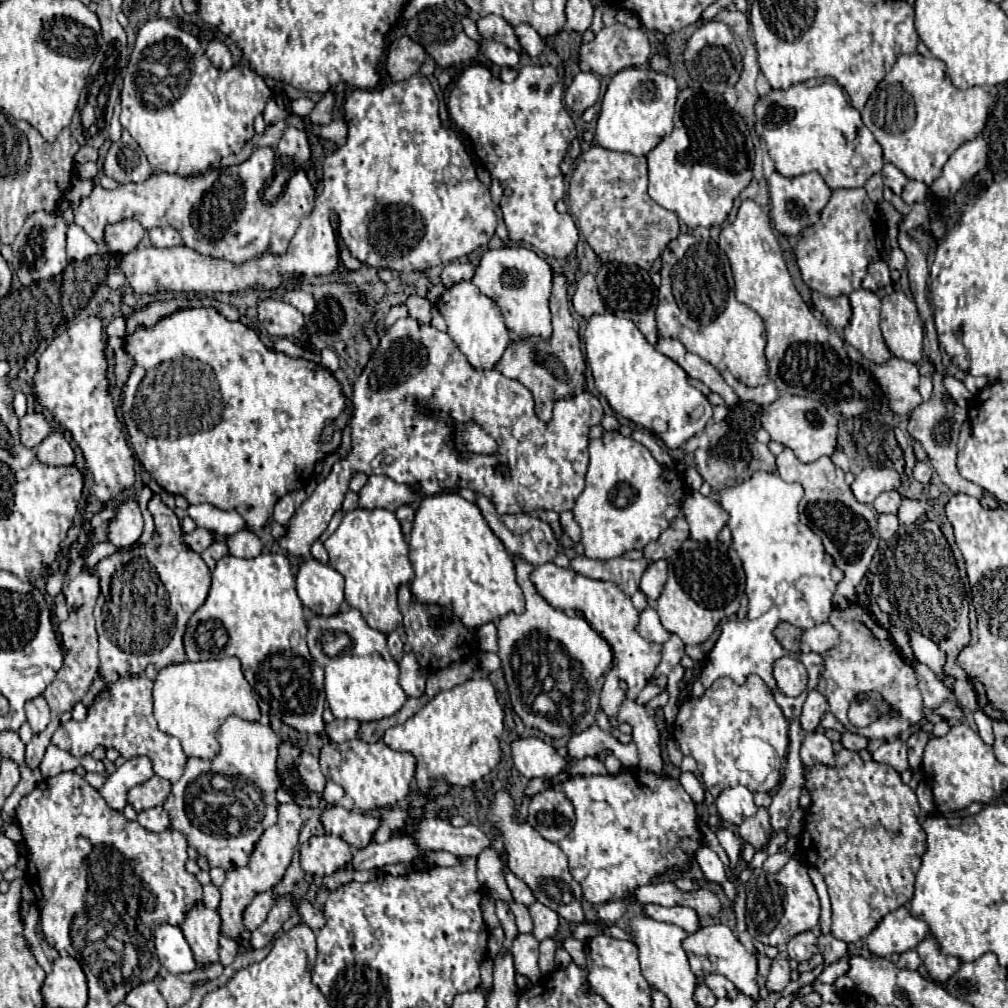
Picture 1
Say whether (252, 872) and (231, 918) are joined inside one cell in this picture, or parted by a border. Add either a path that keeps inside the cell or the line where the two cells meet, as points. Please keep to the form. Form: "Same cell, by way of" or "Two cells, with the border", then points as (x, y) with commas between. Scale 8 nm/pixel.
Same cell, by way of (232, 918)

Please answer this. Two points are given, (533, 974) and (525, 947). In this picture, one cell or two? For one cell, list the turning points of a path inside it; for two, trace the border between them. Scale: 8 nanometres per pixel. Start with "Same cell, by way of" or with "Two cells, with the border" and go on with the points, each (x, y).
Same cell, by way of (532, 970)

